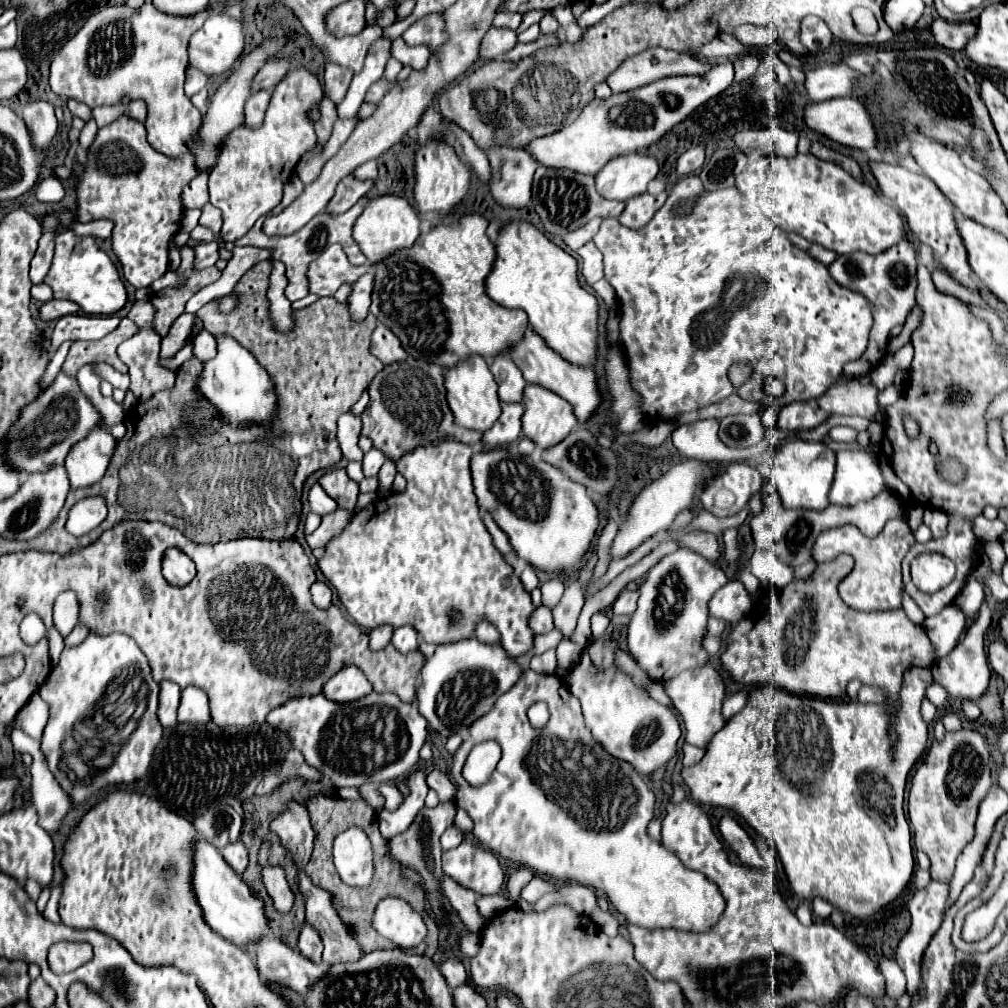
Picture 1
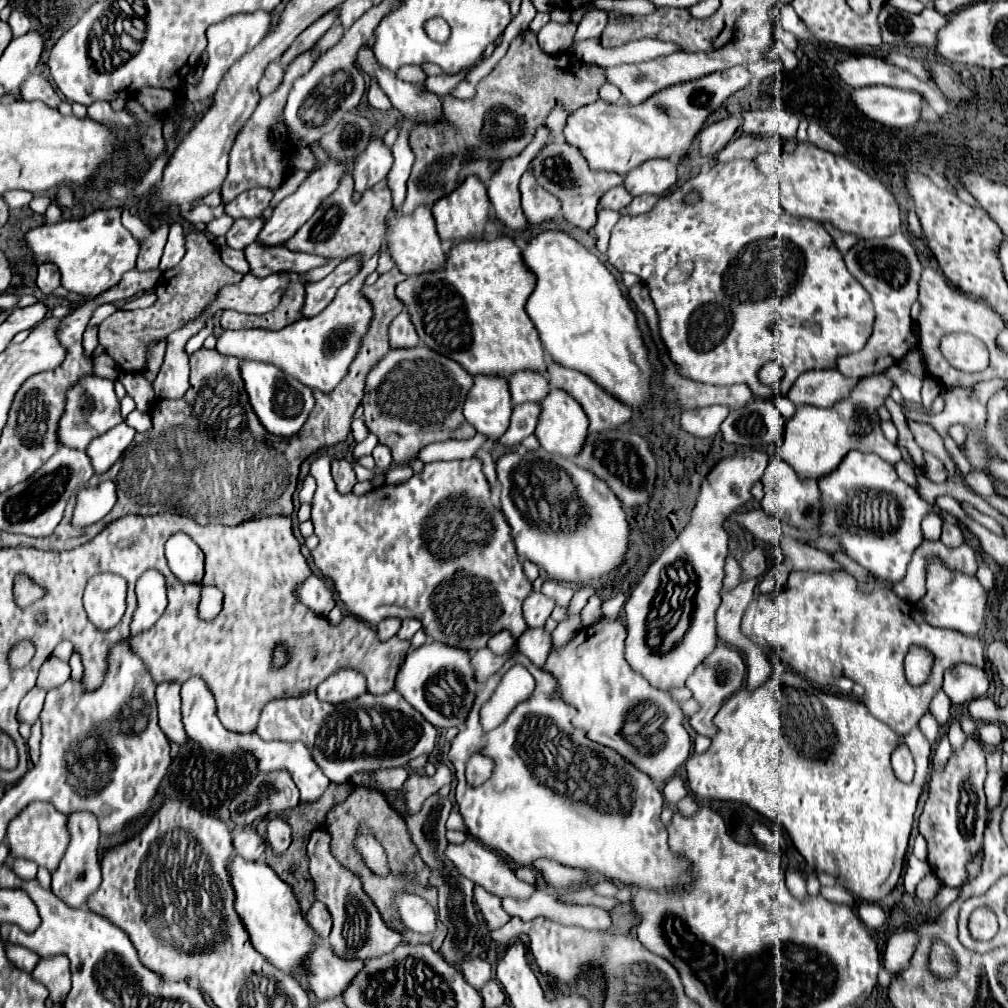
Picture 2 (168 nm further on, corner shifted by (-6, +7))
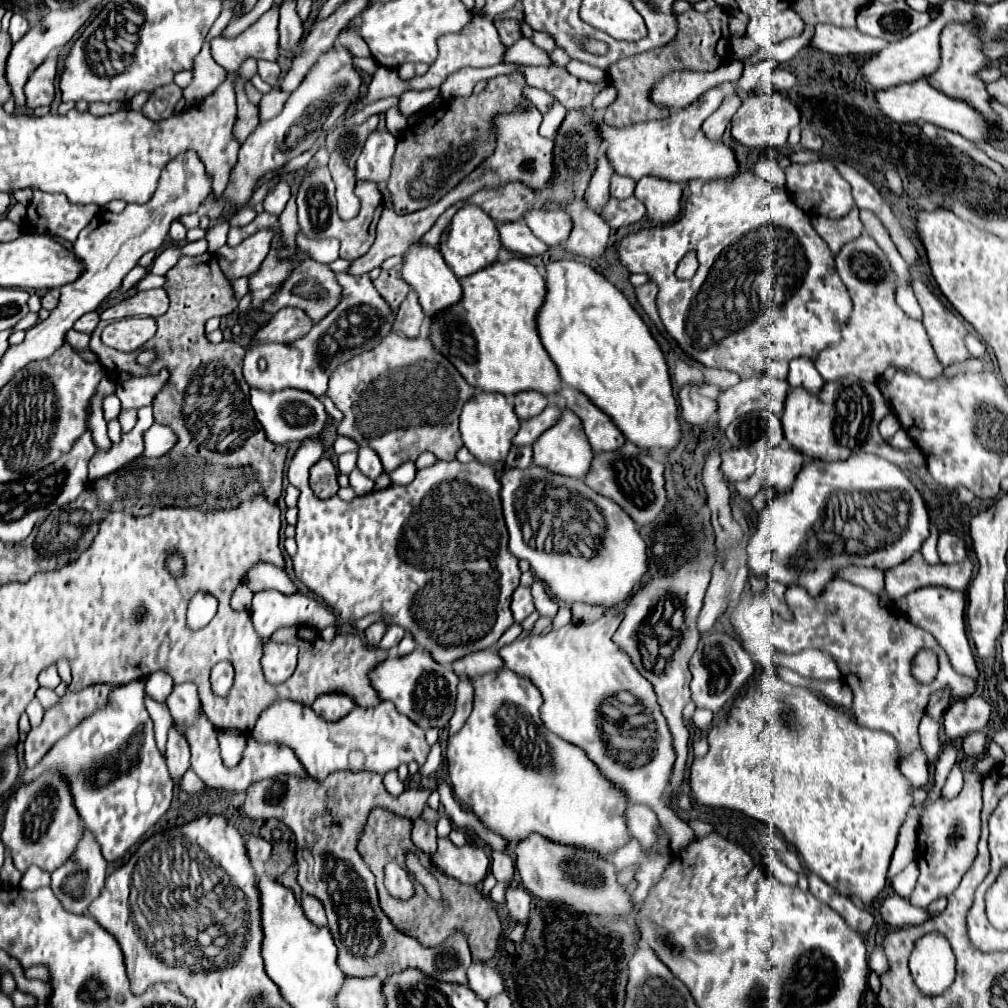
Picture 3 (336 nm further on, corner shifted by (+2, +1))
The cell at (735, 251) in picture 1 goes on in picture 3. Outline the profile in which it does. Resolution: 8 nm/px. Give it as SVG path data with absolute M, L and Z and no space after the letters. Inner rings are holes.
M755 165L750 172L737 172L733 178L723 178L723 180L709 180L703 184L703 190L699 196L689 196L679 218L667 224L659 224L653 228L643 228L639 232L631 232L627 236L623 236L623 240L617 246L617 258L621 262L621 266L625 270L629 270L631 274L647 274L649 280L657 286L657 310L659 316L663 320L663 326L667 330L667 334L679 344L679 348L693 360L701 362L707 368L719 368L719 370L729 370L735 372L741 380L745 378L753 378L753 374L769 374L773 378L781 378L785 380L789 374L789 362L795 358L811 358L815 360L825 348L837 344L843 340L843 330L845 330L845 322L849 322L849 314L851 314L851 298L849 292L845 290L845 284L841 282L835 266L833 266L833 254L829 250L829 246L821 240L821 236L815 232L815 228L811 226L811 218L799 210L797 206L793 206L789 194L785 192L785 188L773 186L769 182L765 182L763 178L759 178L755 174ZM687 252L695 252L697 260L699 260L699 268L695 272L695 276L691 280L679 280L675 276L675 268L679 264L679 260L687 254Z

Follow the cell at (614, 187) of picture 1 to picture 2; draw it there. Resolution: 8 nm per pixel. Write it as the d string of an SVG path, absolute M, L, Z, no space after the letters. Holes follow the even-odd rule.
M669 158L647 160L645 164L633 168L633 172L625 176L625 186L629 188L629 192L633 192L633 196L639 194L663 196L675 182L677 168Z

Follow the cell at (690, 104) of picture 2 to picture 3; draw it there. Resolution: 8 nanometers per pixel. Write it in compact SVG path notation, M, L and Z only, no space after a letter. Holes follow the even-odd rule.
M747 64L741 78L737 80L737 86L717 86L701 98L701 102L693 102L693 106L685 106L681 110L671 112L667 118L661 120L649 120L639 122L637 126L625 126L625 130L617 130L615 126L605 126L603 120L595 120L597 134L601 142L605 144L605 156L609 158L609 164L617 174L625 174L633 180L639 180L641 176L657 176L673 182L687 182L691 178L701 180L717 180L717 178L729 178L737 172L737 162L733 152L723 142L713 142L705 138L701 132L701 124L707 116L711 116L721 102L729 94L745 96L751 90L757 88L761 76L759 64Z

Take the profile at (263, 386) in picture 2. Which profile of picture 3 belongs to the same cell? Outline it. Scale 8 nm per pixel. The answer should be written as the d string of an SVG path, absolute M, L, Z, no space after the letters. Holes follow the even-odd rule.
M251 388L251 406L253 406L255 416L261 422L267 438L275 444L315 438L321 432L325 418L327 418L325 408L319 398L315 398L309 392L293 390L293 388L285 388L285 390L277 390L277 392L265 392L265 390Z

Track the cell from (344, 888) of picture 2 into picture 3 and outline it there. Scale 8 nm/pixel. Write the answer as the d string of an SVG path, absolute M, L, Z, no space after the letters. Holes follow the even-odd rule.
M335 772L322 781L311 776L305 780L293 776L279 776L253 782L247 788L241 808L243 818L277 818L293 830L299 864L297 880L305 894L315 896L325 906L329 930L333 934L333 940L337 942L339 966L349 976L377 976L385 980L387 974L411 966L441 982L467 984L465 970L473 960L465 932L455 930L443 944L435 948L423 948L411 936L395 930L395 926L379 908L375 876L369 874L367 864L355 850L357 834L361 832L369 810L381 806L403 818L417 818L413 822L411 840L421 852L431 856L437 848L435 824L421 816L423 808L427 806L429 794L429 788L405 788L401 796L393 798L383 786L383 776L377 772Z

